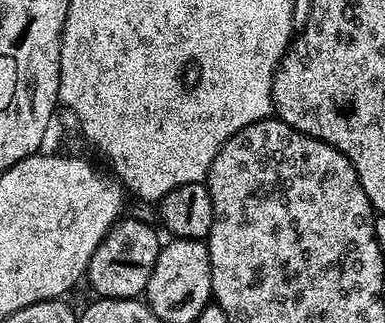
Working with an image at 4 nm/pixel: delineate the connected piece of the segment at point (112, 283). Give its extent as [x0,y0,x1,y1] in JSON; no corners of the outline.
[84,218,163,299]

